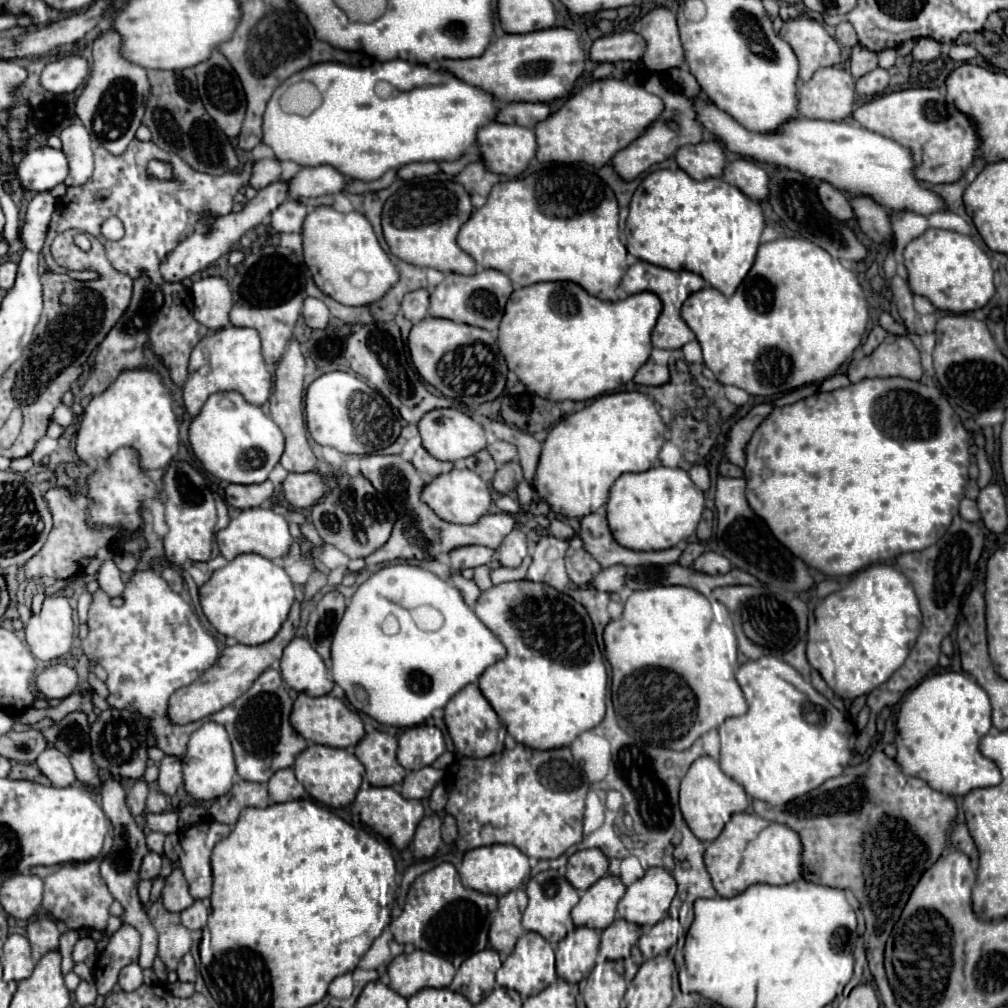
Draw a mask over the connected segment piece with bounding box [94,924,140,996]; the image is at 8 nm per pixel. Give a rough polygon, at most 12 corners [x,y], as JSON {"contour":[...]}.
{"contour":[[130,924],[98,954],[94,982],[100,996],[114,990],[124,966],[140,956],[140,934]]}

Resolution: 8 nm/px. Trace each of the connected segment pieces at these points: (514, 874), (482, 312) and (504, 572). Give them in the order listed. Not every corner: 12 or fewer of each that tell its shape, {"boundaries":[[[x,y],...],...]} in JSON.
{"boundaries":[[[510,844],[464,854],[464,886],[504,896],[530,876],[528,856]],[[496,270],[446,274],[428,314],[496,330],[512,294]],[[530,558],[518,568],[496,568],[492,584],[524,580]]]}

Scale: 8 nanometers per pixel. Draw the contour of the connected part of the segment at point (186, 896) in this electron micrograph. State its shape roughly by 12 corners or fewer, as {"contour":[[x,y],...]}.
{"contour":[[180,868],[166,880],[162,902],[170,912],[192,906]]}

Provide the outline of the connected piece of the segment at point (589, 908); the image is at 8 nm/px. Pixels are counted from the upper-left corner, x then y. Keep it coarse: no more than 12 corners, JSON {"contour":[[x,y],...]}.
{"contour":[[606,874],[572,910],[576,926],[604,930],[614,922],[626,886]]}

